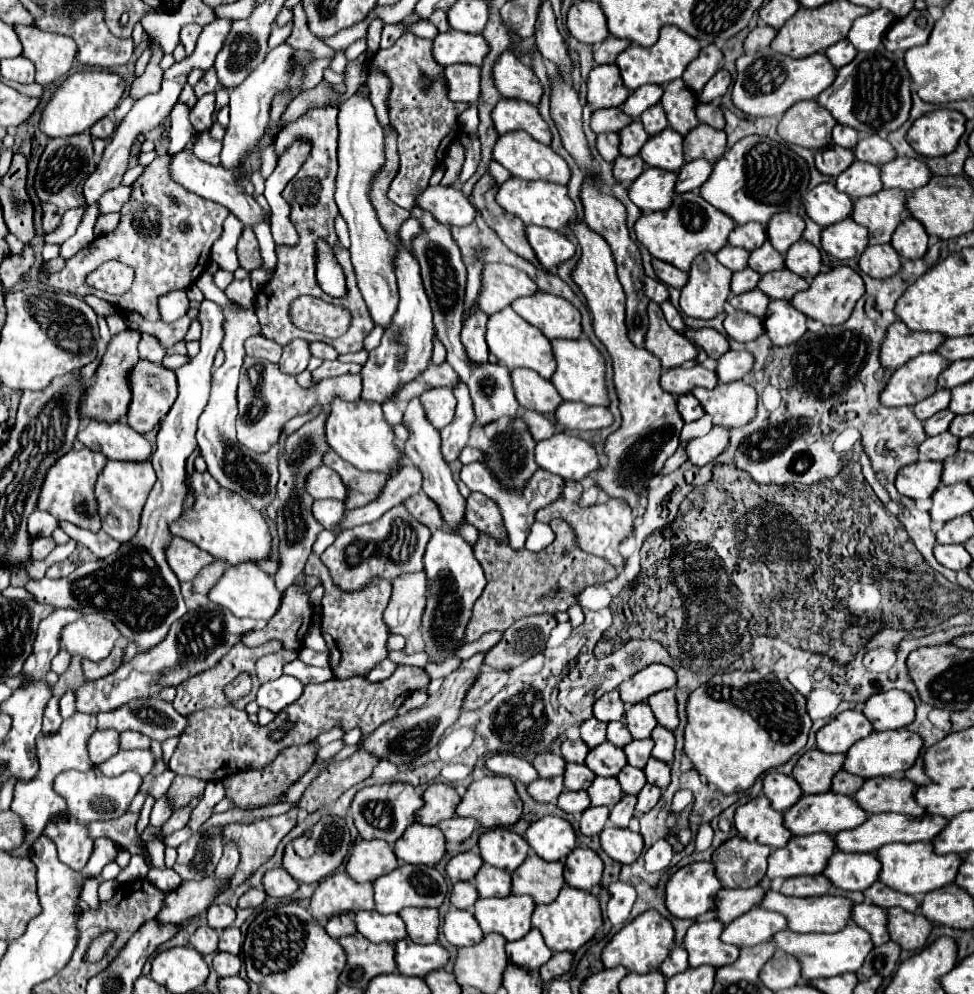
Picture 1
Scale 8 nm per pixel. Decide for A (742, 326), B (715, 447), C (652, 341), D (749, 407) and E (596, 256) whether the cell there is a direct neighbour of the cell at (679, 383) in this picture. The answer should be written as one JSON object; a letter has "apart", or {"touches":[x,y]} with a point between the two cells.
{"A":"apart","B":"apart","C":{"touches":[671,367]},"D":{"touches":[704,387]},"E":{"touches":[662,387]}}

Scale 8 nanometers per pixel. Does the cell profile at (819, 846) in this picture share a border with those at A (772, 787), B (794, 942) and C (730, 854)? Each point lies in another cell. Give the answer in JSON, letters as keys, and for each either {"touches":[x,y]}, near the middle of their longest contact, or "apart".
{"A":"apart","B":"apart","C":{"touches":[767,862]}}

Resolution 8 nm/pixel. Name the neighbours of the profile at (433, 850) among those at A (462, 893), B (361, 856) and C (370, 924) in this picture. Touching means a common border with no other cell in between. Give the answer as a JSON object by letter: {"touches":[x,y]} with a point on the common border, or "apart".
{"A":"apart","B":{"touches":[395,855]},"C":"apart"}

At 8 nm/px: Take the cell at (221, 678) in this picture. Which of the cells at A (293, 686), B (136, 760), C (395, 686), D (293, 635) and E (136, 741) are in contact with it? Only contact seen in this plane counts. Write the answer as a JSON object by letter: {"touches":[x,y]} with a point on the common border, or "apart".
{"A":{"touches":[257,692]},"B":"apart","C":{"touches":[206,708]},"D":{"touches":[261,644]},"E":"apart"}

